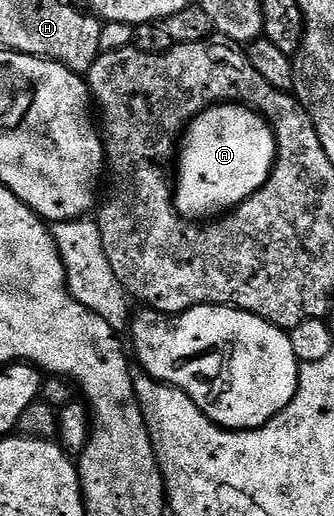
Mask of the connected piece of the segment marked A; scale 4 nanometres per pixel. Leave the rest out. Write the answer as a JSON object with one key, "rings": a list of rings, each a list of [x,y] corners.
{"rings":[[[220,103],[199,113],[186,126],[177,149],[177,176],[173,181],[173,200],[180,217],[192,223],[226,215],[249,199],[269,179],[275,166],[275,132],[264,114],[248,109],[246,105]]]}

